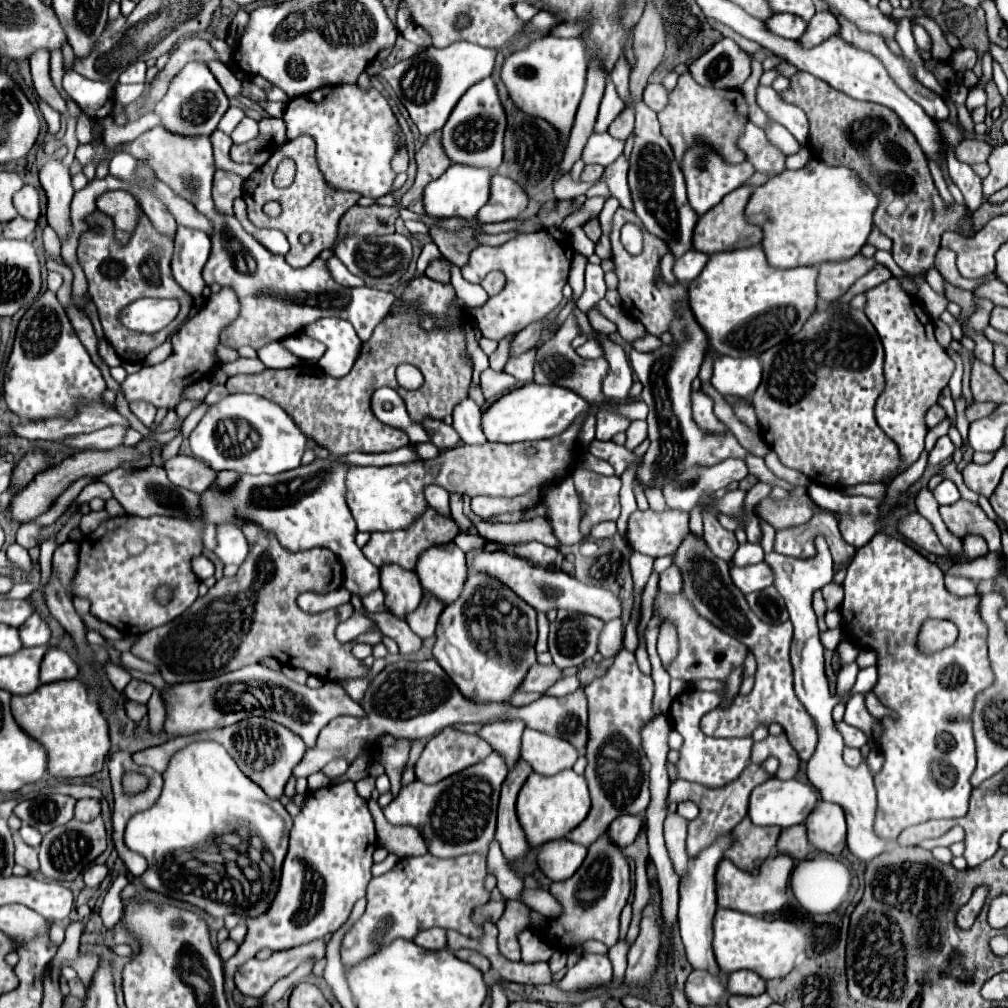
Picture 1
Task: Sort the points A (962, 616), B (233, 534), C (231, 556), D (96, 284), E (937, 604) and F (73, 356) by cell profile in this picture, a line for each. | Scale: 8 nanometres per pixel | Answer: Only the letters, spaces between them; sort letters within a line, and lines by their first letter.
A E
B C
D
F

